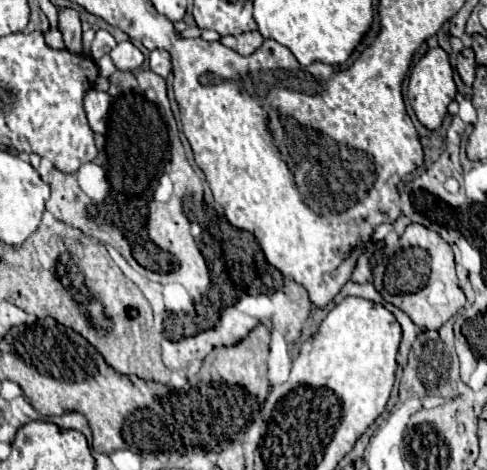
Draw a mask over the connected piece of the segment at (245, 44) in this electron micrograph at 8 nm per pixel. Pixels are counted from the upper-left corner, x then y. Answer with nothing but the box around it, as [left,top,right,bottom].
[220,31,262,55]

